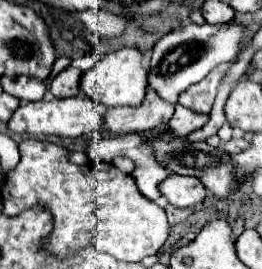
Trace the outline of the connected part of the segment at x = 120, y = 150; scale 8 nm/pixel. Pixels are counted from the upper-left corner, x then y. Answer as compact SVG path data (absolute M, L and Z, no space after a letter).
M121 134L121 136L97 136L87 142L85 149L88 160L92 164L111 162L115 156L129 156L135 162L135 172L131 174L137 182L139 192L157 202L161 198L159 182L167 178L169 170L165 170L153 154L151 142L139 134Z

